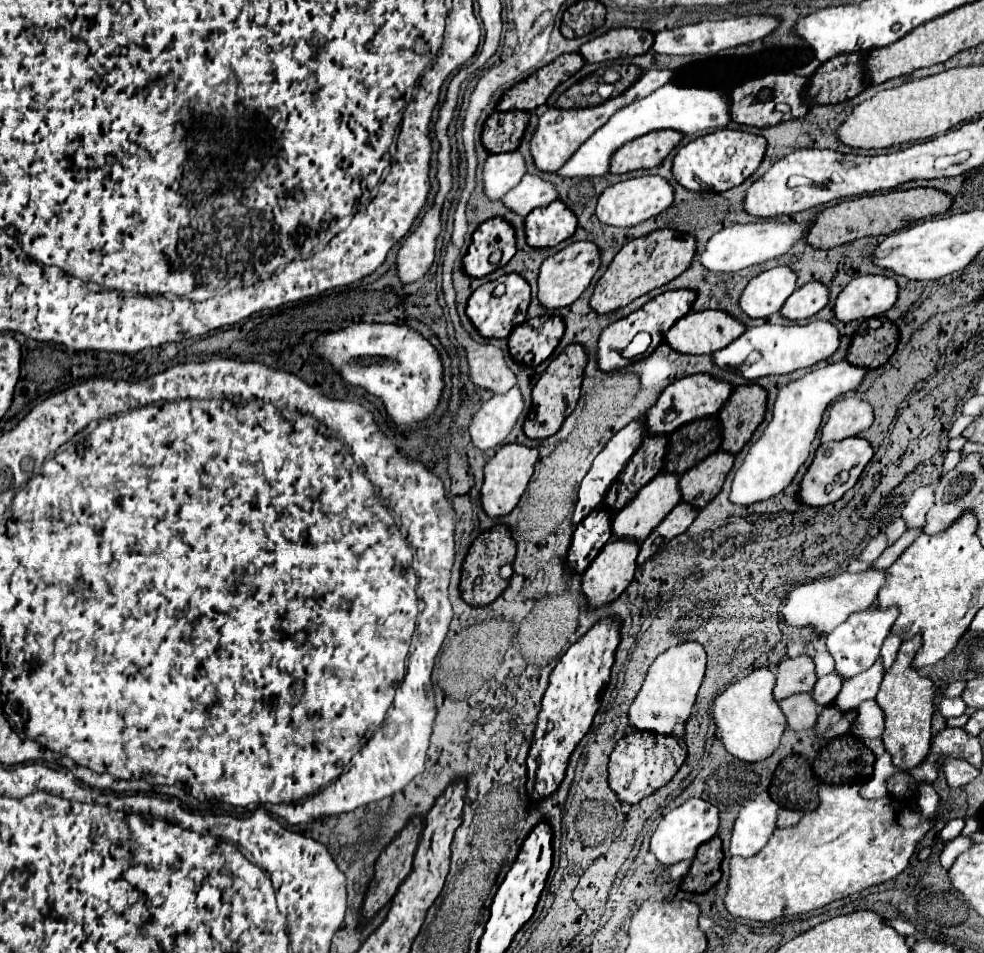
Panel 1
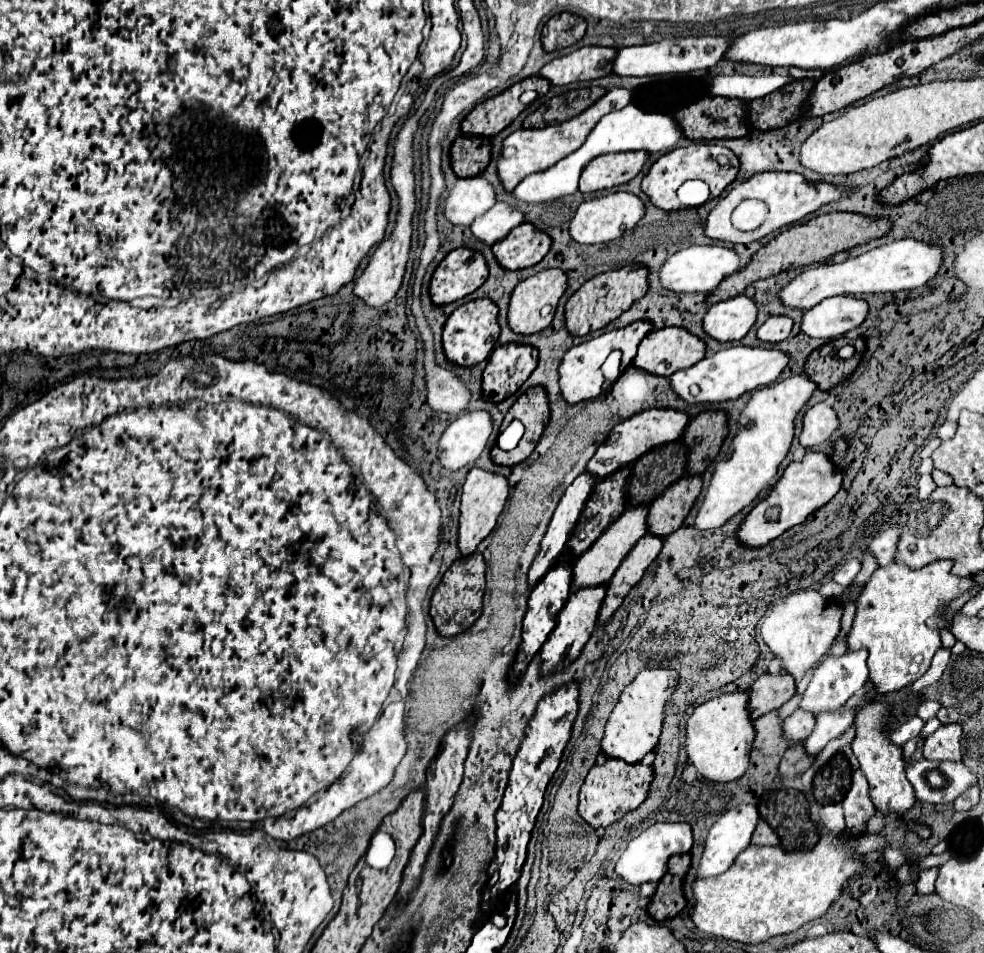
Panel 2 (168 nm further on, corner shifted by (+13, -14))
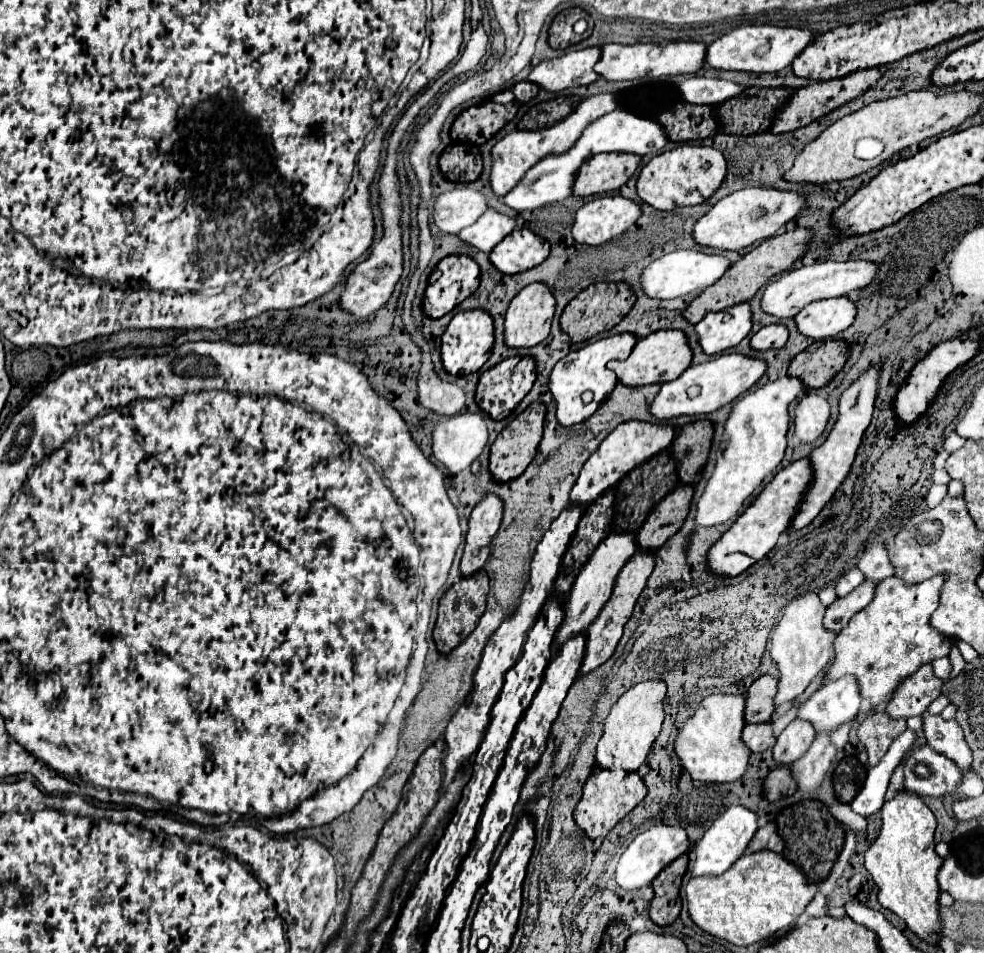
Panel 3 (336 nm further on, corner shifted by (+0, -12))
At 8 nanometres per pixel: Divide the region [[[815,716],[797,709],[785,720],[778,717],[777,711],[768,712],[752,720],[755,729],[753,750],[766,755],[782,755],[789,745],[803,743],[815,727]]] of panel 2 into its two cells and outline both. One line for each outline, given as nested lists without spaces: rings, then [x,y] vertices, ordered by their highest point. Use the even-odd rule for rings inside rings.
[[[795,710],[788,718],[782,720],[782,737],[791,744],[803,743],[815,727],[815,718],[810,712]]]
[[[777,711],[768,712],[756,720],[752,720],[755,729],[753,750],[757,749],[766,755],[782,755],[785,753],[790,741],[782,737],[782,720]]]

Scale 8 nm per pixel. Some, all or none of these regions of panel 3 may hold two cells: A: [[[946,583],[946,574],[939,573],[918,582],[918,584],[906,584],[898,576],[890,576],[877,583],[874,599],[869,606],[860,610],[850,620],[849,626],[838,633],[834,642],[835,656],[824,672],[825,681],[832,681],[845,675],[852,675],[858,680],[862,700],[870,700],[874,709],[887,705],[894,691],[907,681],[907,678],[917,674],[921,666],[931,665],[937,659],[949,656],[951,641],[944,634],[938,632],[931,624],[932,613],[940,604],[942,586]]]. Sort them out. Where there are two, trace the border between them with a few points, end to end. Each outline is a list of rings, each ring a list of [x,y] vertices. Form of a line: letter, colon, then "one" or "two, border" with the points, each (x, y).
A: one

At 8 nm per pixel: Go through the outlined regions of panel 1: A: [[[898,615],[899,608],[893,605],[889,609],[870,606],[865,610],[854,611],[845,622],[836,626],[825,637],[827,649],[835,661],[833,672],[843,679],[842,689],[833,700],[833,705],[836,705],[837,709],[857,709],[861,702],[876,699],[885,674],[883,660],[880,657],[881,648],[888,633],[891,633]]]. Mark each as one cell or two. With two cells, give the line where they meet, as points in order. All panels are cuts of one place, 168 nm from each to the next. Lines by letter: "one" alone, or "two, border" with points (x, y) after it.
A: two, border (879, 656), (863, 672), (843, 679)

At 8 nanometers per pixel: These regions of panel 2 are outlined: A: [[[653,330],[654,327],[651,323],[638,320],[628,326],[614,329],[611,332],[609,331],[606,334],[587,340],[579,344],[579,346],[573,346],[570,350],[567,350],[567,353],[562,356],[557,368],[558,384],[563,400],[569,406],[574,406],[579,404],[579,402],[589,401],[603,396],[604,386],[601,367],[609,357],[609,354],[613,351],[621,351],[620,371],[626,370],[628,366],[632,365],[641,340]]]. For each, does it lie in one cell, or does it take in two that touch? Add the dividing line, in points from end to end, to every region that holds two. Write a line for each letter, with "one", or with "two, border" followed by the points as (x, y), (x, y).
A: one

